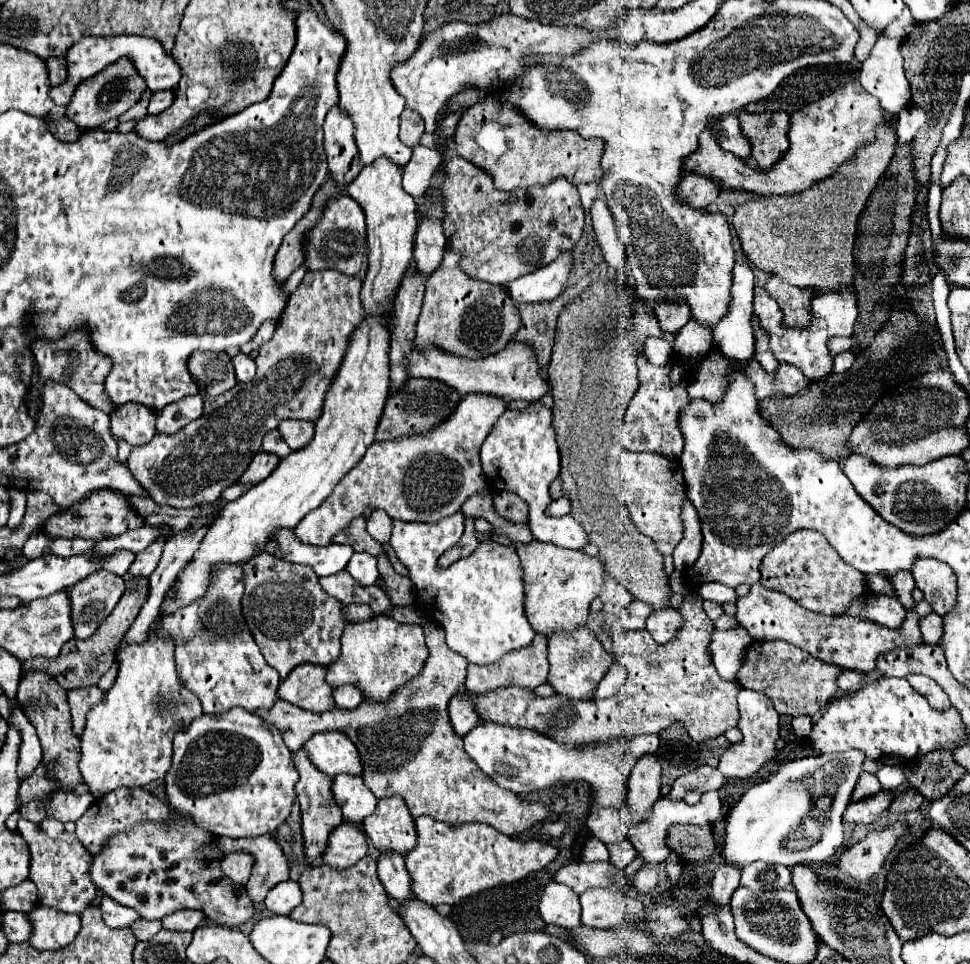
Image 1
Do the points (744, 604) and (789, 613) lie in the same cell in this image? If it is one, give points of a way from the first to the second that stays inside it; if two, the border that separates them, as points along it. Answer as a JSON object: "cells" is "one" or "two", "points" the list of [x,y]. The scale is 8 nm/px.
{"cells":"one","points":[[759,601],[776,615]]}

